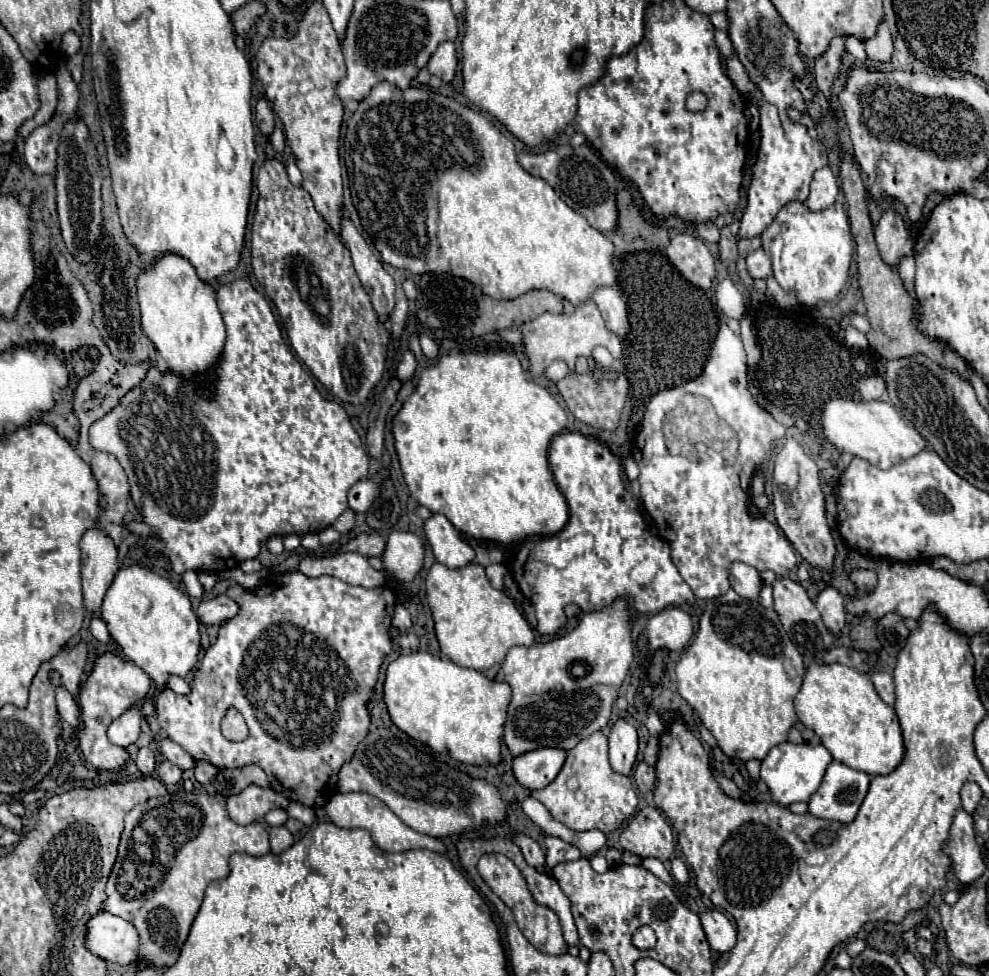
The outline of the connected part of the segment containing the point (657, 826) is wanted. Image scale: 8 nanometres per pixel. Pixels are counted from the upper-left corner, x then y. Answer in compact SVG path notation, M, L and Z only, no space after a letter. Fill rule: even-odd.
M642 808L622 832L620 848L640 858L654 856L666 862L674 854L672 828L656 808Z

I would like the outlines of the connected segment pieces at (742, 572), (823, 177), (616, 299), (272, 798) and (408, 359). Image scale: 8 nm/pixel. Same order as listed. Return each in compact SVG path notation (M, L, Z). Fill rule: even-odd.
M734 562L730 566L730 586L732 590L736 590L742 598L748 598L748 600L758 600L758 594L760 594L760 586L762 586L762 580L760 580L760 572L748 564L742 564L742 562Z
M828 166L820 168L814 172L812 184L810 184L810 196L806 198L806 208L810 208L812 212L824 210L828 206L832 206L836 202L840 188L836 184L836 178L832 174L832 170Z
M600 288L594 292L592 300L602 312L602 318L606 322L606 328L614 332L620 340L626 340L626 328L630 328L628 322L628 306L622 298L618 288Z
M248 786L244 788L240 794L228 796L226 800L226 808L230 818L236 824L252 824L262 820L272 808L286 808L288 800L274 792L272 788L260 788L260 786Z
M408 350L408 352L404 352L404 358L402 358L402 362L398 364L396 376L398 376L400 382L406 382L406 380L412 380L414 374L416 374L416 358L414 358L414 354Z

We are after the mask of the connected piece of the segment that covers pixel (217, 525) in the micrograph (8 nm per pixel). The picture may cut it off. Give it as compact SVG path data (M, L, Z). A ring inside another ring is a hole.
M236 280L232 284L222 284L220 292L218 292L218 308L220 314L224 318L226 324L226 346L224 346L224 354L220 358L220 364L216 368L216 372L212 374L216 378L214 382L214 394L212 396L198 396L192 384L186 384L178 378L174 378L172 374L160 374L158 368L150 368L146 378L142 380L142 384L134 390L130 390L118 408L114 408L110 414L106 414L104 418L96 420L90 426L90 444L94 450L102 450L102 452L112 452L122 468L128 474L128 482L130 482L130 494L134 504L138 506L140 514L144 516L144 522L150 524L154 530L158 530L158 534L162 536L162 540L146 540L146 548L150 552L156 554L166 554L172 566L188 566L188 570L208 570L208 572L222 572L228 568L238 566L240 562L248 560L248 558L256 558L260 554L262 544L270 538L270 536L286 536L286 534L298 534L304 536L306 532L320 532L322 526L328 528L336 522L336 518L348 508L348 490L362 480L368 474L368 456L362 448L362 440L358 436L358 432L352 428L348 414L344 412L344 408L340 406L340 402L334 400L326 400L314 386L312 376L308 374L308 370L302 368L302 364L298 362L298 358L294 358L294 354L290 352L290 348L286 346L280 326L274 318L274 312L270 308L270 304L266 302L266 298L262 294L258 294L258 290L254 290L254 286L246 280Z

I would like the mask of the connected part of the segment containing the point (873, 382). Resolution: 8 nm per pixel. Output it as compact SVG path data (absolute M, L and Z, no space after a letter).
M873 374L866 378L862 376L855 383L858 393L863 401L880 400L882 394L886 392L883 378L879 374Z

